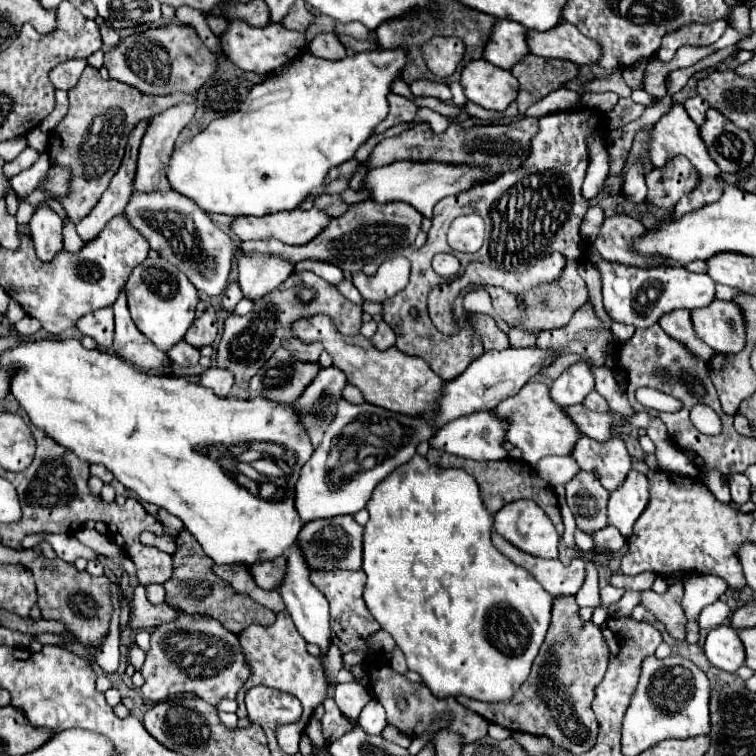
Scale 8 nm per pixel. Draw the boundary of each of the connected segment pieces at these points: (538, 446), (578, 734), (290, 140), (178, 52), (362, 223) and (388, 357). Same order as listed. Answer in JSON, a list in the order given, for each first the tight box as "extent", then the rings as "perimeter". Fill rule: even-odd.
[{"extent":[494,381,580,465],"perimeter":[[[528,381],[514,397],[502,401],[494,413],[506,421],[506,439],[522,451],[522,459],[530,465],[536,465],[544,455],[570,455],[580,435],[562,407],[550,399],[548,385],[542,381]]]},{"extent":[458,597,608,755],"perimeter":[[[556,597],[552,605],[552,623],[538,657],[532,663],[530,677],[520,691],[506,703],[482,703],[468,697],[458,701],[482,715],[490,723],[498,723],[510,731],[546,735],[556,745],[570,749],[574,755],[594,747],[598,735],[596,715],[592,711],[594,689],[608,669],[608,649],[600,627],[592,621],[582,621],[576,597]]]},{"extent":[168,47,408,215],"perimeter":[[[376,47],[372,51],[362,51],[356,53],[348,59],[342,61],[326,61],[326,59],[318,59],[312,53],[302,53],[302,57],[294,57],[292,61],[288,61],[286,65],[282,65],[282,69],[274,69],[274,73],[270,73],[262,83],[254,85],[248,93],[248,99],[242,103],[242,107],[228,117],[222,119],[214,119],[202,133],[198,133],[192,141],[182,143],[180,147],[174,149],[172,153],[172,161],[168,167],[168,181],[174,187],[174,191],[190,197],[198,207],[202,207],[206,213],[224,213],[224,215],[268,215],[268,213],[276,213],[282,209],[296,209],[298,203],[302,203],[308,195],[312,195],[318,187],[324,185],[326,175],[330,173],[332,167],[342,165],[344,161],[352,159],[354,153],[360,149],[360,145],[364,145],[368,141],[368,137],[374,133],[376,125],[382,123],[388,115],[388,93],[392,93],[392,85],[394,81],[402,75],[404,67],[408,63],[408,55],[404,51],[404,47],[394,47],[394,49],[384,49],[384,47]]]},{"extent":[104,23,216,95],"perimeter":[[[172,23],[126,37],[118,47],[106,53],[104,67],[112,79],[132,85],[146,95],[170,95],[176,91],[194,93],[216,71],[216,57],[202,45],[202,39],[192,27]]]},{"extent":[242,201,422,273],"perimeter":[[[360,201],[350,205],[350,209],[342,215],[330,221],[330,225],[314,237],[314,241],[306,245],[286,245],[276,239],[266,239],[266,241],[246,241],[242,243],[244,253],[264,253],[264,255],[278,255],[286,257],[292,265],[298,261],[326,261],[342,271],[348,273],[358,273],[366,263],[378,259],[378,257],[392,257],[396,251],[406,249],[414,243],[416,233],[420,231],[422,225],[422,215],[410,207],[408,203],[376,203],[376,201]]]},{"extent":[292,315,442,415],"perimeter":[[[314,315],[310,319],[294,321],[292,333],[306,343],[320,341],[324,345],[324,351],[332,357],[332,365],[346,373],[348,383],[362,391],[366,403],[408,415],[428,415],[436,405],[442,389],[442,379],[434,375],[426,361],[422,361],[420,357],[408,357],[396,347],[390,347],[386,351],[374,349],[374,345],[370,345],[370,339],[366,339],[364,335],[350,337],[340,333],[334,321],[326,315]]]}]

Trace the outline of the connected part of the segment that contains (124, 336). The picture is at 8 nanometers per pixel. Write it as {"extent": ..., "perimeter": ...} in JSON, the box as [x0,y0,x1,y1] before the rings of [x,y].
{"extent":[112,289,170,371],"perimeter":[[[122,289],[116,303],[112,305],[114,317],[116,317],[116,335],[114,335],[114,351],[122,359],[134,363],[136,367],[142,367],[146,371],[150,369],[162,369],[164,365],[170,365],[170,359],[160,353],[142,333],[138,333],[130,311],[126,309],[126,291]]]}

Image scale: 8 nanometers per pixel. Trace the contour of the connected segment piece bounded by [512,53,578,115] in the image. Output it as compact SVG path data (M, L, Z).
M532 53L522 57L522 61L518 61L518 65L514 65L512 69L512 75L520 83L520 91L518 91L520 115L534 101L566 85L572 77L576 77L576 73L578 73L578 65L574 65L572 61L546 59Z

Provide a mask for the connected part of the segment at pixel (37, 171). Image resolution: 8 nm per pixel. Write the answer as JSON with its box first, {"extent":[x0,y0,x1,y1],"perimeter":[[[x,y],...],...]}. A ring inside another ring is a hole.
{"extent":[10,153,50,199],"perimeter":[[[42,153],[40,159],[30,169],[26,169],[26,171],[12,177],[10,183],[16,191],[16,195],[20,199],[24,199],[28,193],[32,193],[38,187],[38,181],[42,181],[42,177],[46,177],[48,171],[50,171],[50,161],[48,161],[48,155]]]}

